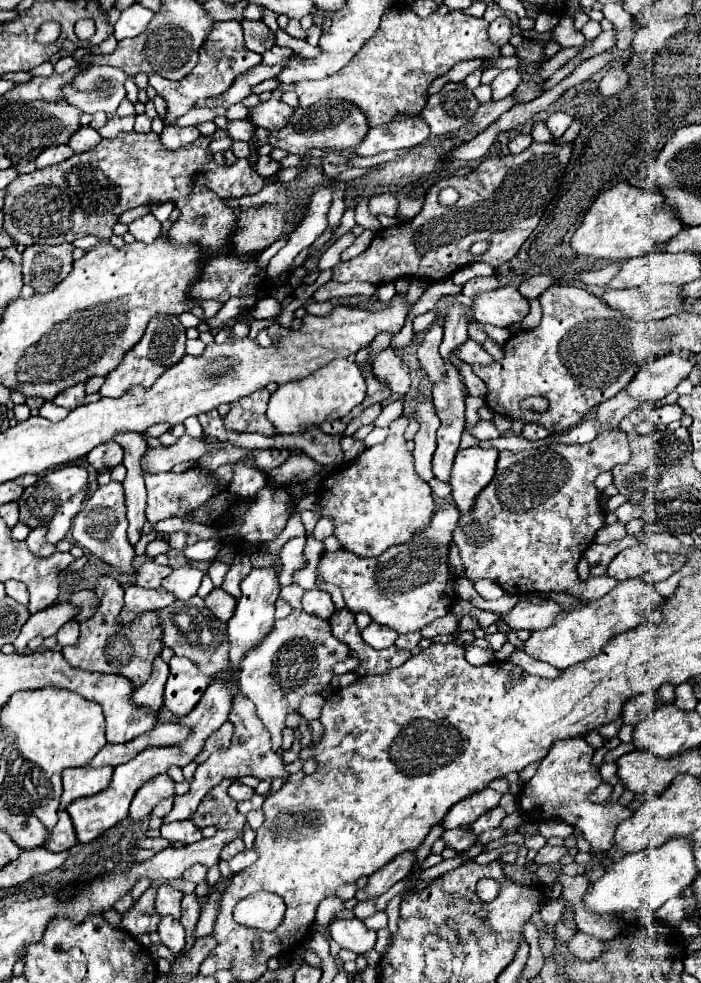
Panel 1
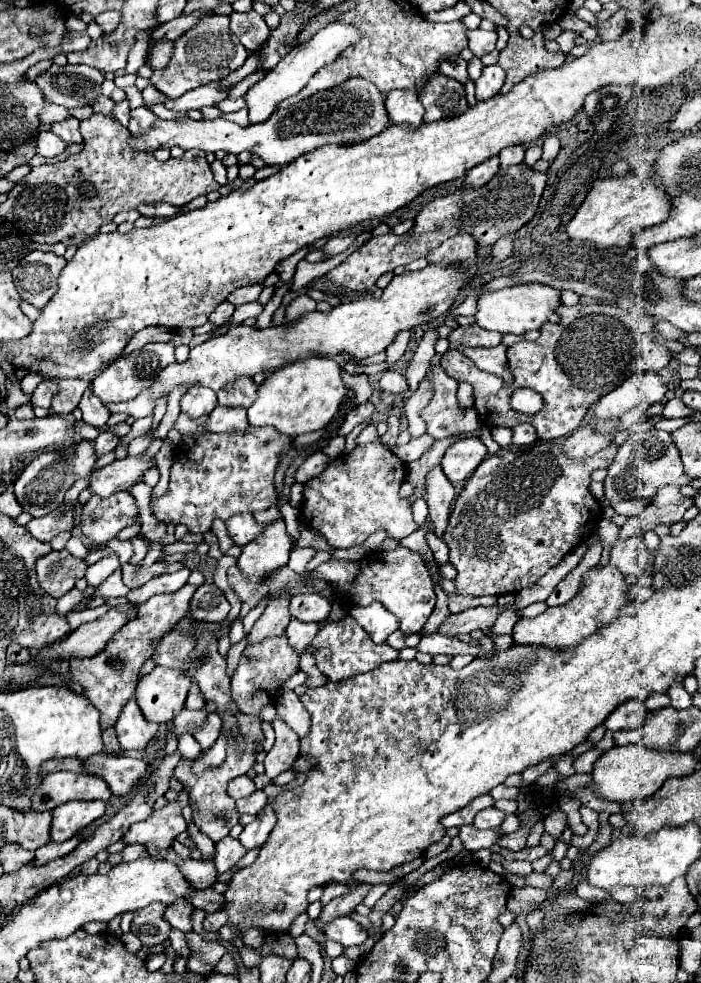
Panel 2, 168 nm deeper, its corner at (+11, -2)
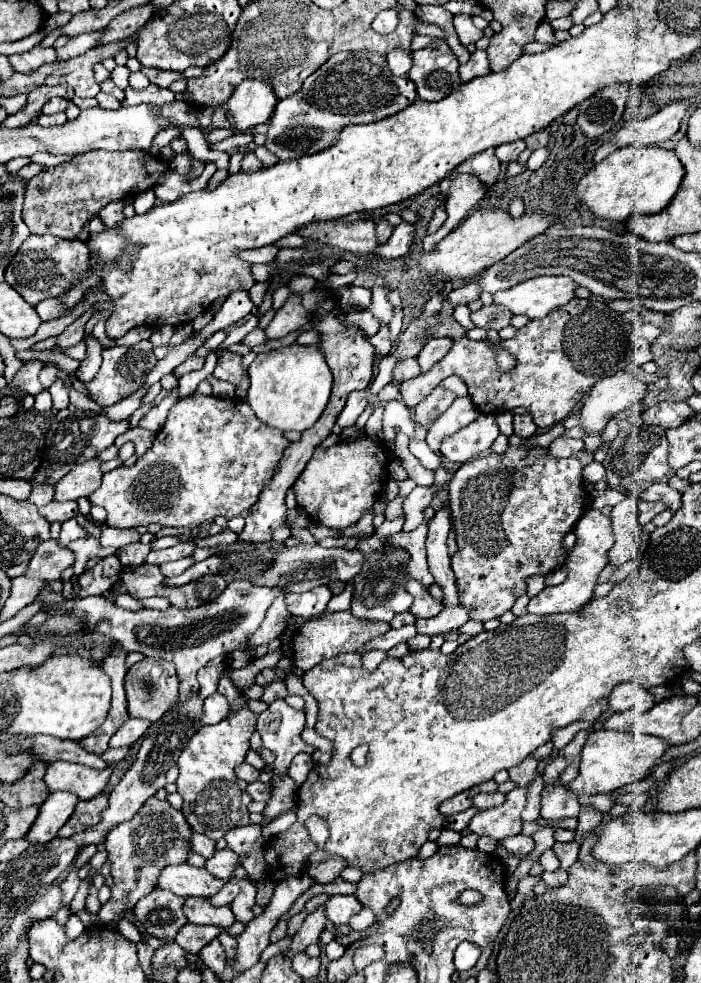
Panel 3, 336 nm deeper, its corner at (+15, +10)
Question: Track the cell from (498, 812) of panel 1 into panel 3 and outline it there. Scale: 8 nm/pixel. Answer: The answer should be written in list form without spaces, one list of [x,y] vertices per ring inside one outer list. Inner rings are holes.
[[[494,791],[494,793],[480,793],[474,797],[474,807],[476,809],[492,809],[492,807],[498,807],[506,801],[506,793],[500,793],[500,791]]]

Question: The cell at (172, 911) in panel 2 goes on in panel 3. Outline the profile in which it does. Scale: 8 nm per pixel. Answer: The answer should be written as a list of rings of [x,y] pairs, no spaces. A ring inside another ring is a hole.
[[[188,897],[184,905],[184,913],[190,923],[198,923],[198,925],[218,925],[228,929],[236,921],[230,905],[214,907],[206,897]]]

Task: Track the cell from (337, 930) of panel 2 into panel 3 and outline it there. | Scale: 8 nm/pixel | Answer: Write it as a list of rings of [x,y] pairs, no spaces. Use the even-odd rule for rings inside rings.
[[[334,895],[326,901],[326,917],[334,925],[348,925],[354,913],[360,913],[362,905],[354,895]]]

